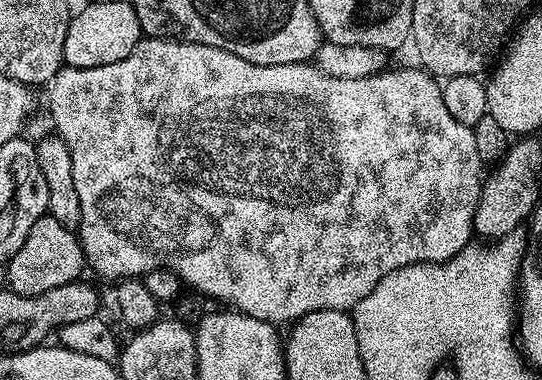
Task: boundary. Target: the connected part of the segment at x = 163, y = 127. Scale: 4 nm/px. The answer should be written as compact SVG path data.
M152 36L142 37L141 41L131 48L123 60L115 60L115 64L103 64L95 68L75 68L74 66L62 65L62 68L53 81L48 83L49 90L49 110L53 113L53 122L57 125L56 133L71 148L71 169L75 175L75 193L79 195L79 212L81 213L81 225L79 227L79 237L81 248L85 251L85 260L90 267L94 266L105 278L120 280L126 278L137 278L144 276L152 270L170 270L181 277L182 283L190 291L196 292L206 299L218 298L221 302L230 302L234 311L255 316L255 320L263 320L274 324L292 324L297 319L307 316L307 312L319 312L320 310L343 310L352 311L353 307L383 280L391 272L395 272L404 266L410 266L416 262L446 262L470 245L474 237L473 217L475 208L481 199L481 184L483 181L483 163L479 156L479 148L475 144L472 126L459 124L451 112L447 112L447 104L443 104L442 83L434 75L424 68L417 70L392 70L386 68L379 74L373 74L369 78L359 80L343 80L339 76L327 76L316 65L309 62L299 64L275 64L274 66L264 66L263 64L251 64L239 56L227 52L223 48L209 47L207 44L198 42L182 42L179 38L155 38Z

